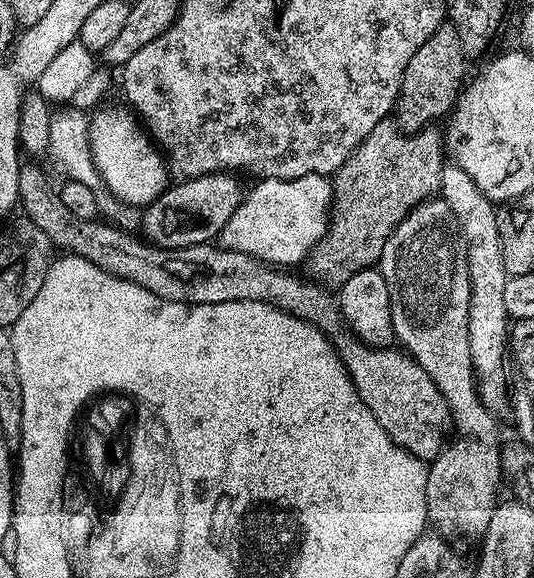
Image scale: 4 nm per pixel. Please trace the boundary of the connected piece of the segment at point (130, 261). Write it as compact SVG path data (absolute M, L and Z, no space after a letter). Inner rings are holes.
M28 164L21 165L18 188L22 210L24 206L28 213L25 214L27 221L42 228L53 247L60 249L61 246L61 251L90 260L90 264L122 280L130 280L167 302L189 302L192 306L223 302L267 302L270 306L284 308L292 298L290 313L303 322L309 322L311 326L317 326L321 334L328 336L362 404L370 408L374 420L382 424L394 444L415 458L425 460L431 460L440 453L446 442L444 433L450 430L450 411L434 380L430 380L430 376L426 376L412 355L403 349L374 348L359 342L352 331L346 328L337 299L333 295L331 298L328 295L331 293L325 287L307 277L299 278L296 272L259 262L254 256L246 256L246 252L225 250L219 244L203 242L197 246L164 250L139 237L131 238L112 226L106 226L101 220L81 220L73 216L66 204L62 204L59 193L54 186L52 190L48 180L50 178L47 173L42 174Z

